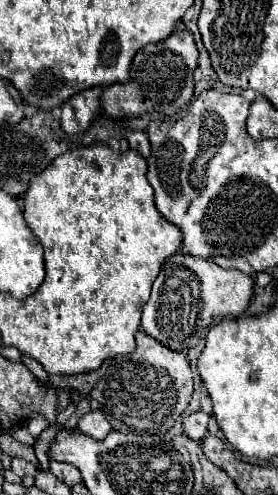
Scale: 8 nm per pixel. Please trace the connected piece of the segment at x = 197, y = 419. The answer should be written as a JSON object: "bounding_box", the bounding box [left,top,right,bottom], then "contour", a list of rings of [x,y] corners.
{"bounding_box":[183,411,209,441],"contour":[[[203,411],[185,415],[185,417],[183,417],[185,435],[187,435],[189,439],[193,439],[193,441],[201,441],[201,439],[207,435],[207,421],[209,421],[209,415],[203,413]]]}

